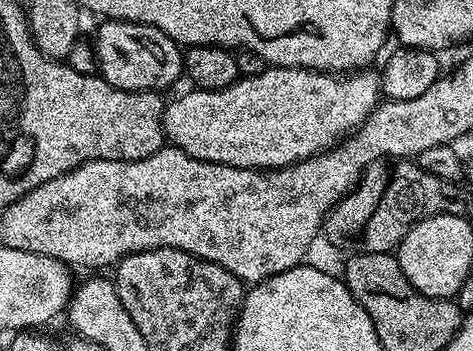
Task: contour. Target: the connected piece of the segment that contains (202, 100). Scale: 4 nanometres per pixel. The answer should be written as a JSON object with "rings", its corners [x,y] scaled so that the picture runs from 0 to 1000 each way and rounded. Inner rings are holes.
{"rings":[[[571,188],[541,217],[505,219],[471,256],[402,251],[395,268],[351,291],[342,376],[357,413],[414,456],[526,484],[590,484],[594,473],[615,473],[666,439],[704,427],[763,359],[810,276],[805,219],[786,202],[767,194],[717,217],[679,199],[630,199],[622,188]]]}

